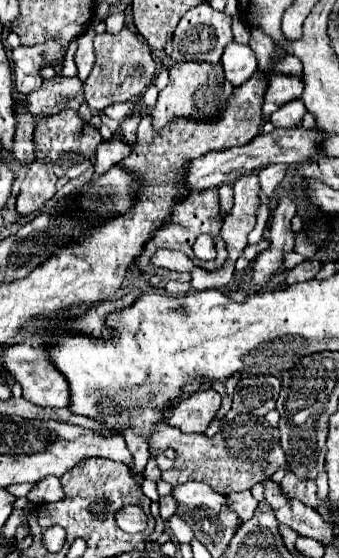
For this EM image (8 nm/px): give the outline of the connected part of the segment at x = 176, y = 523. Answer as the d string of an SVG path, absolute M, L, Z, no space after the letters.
M173 514L169 520L167 520L171 526L171 532L173 532L173 536L179 540L179 542L191 542L193 540L193 532L191 532L191 528L187 526L187 522L179 516L179 514Z

